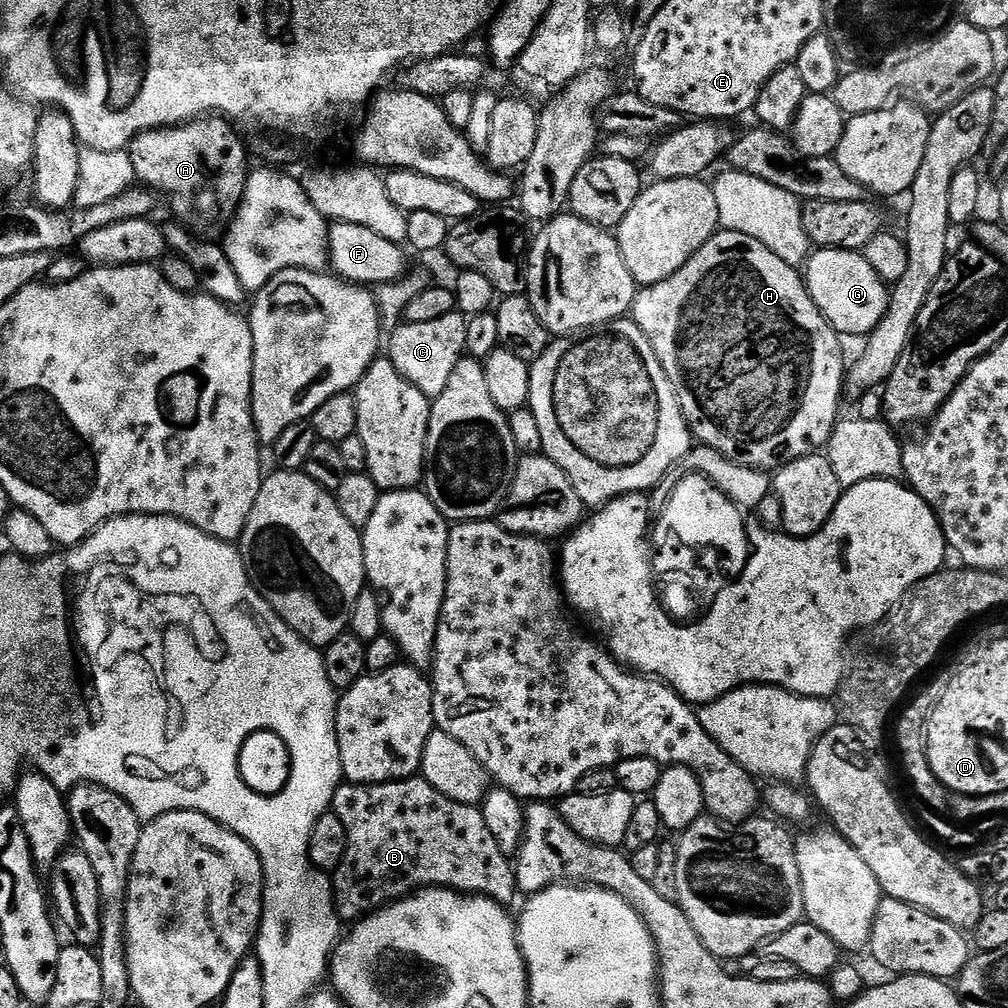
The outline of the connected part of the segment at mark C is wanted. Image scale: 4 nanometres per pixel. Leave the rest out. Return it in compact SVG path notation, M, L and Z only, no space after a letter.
M456 310L430 322L401 323L387 337L387 359L392 361L394 370L398 370L406 382L422 390L424 396L434 398L446 390L446 382L450 382L454 366L458 366L458 362L466 355L467 325L467 319Z

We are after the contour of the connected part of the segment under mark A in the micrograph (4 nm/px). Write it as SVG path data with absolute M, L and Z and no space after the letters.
M212 114L207 118L189 120L186 124L174 124L166 128L152 128L138 134L128 143L126 149L130 162L134 162L134 174L143 187L168 199L168 208L175 219L189 232L200 238L216 238L227 229L228 223L236 217L244 187L248 181L250 165L248 152L240 136L227 119Z

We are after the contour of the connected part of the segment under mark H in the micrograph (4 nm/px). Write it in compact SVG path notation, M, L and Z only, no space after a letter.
M716 231L708 239L706 246L702 246L702 250L693 254L690 262L686 262L686 266L678 270L678 274L670 274L670 278L641 287L637 291L630 318L639 326L642 334L646 334L648 348L658 358L662 370L666 370L668 380L676 392L676 400L680 403L684 421L688 423L688 429L699 443L718 450L726 458L742 466L761 470L781 468L782 465L803 456L819 453L827 445L837 421L842 416L840 391L843 393L846 388L846 360L844 364L844 352L840 349L842 340L810 298L805 277L797 269L782 262L782 258L778 258L774 250L766 250L766 246L758 242L758 238L750 238L741 232Z

